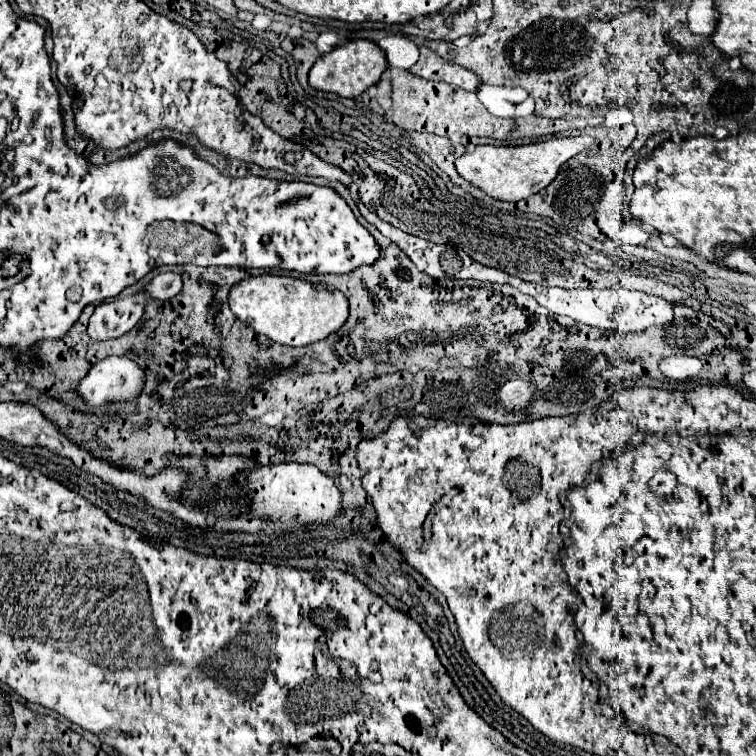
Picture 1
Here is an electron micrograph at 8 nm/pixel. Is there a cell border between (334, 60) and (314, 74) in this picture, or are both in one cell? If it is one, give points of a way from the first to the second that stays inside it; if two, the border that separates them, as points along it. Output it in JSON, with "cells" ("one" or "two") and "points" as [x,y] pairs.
{"cells":"one","points":[[324,68]]}

